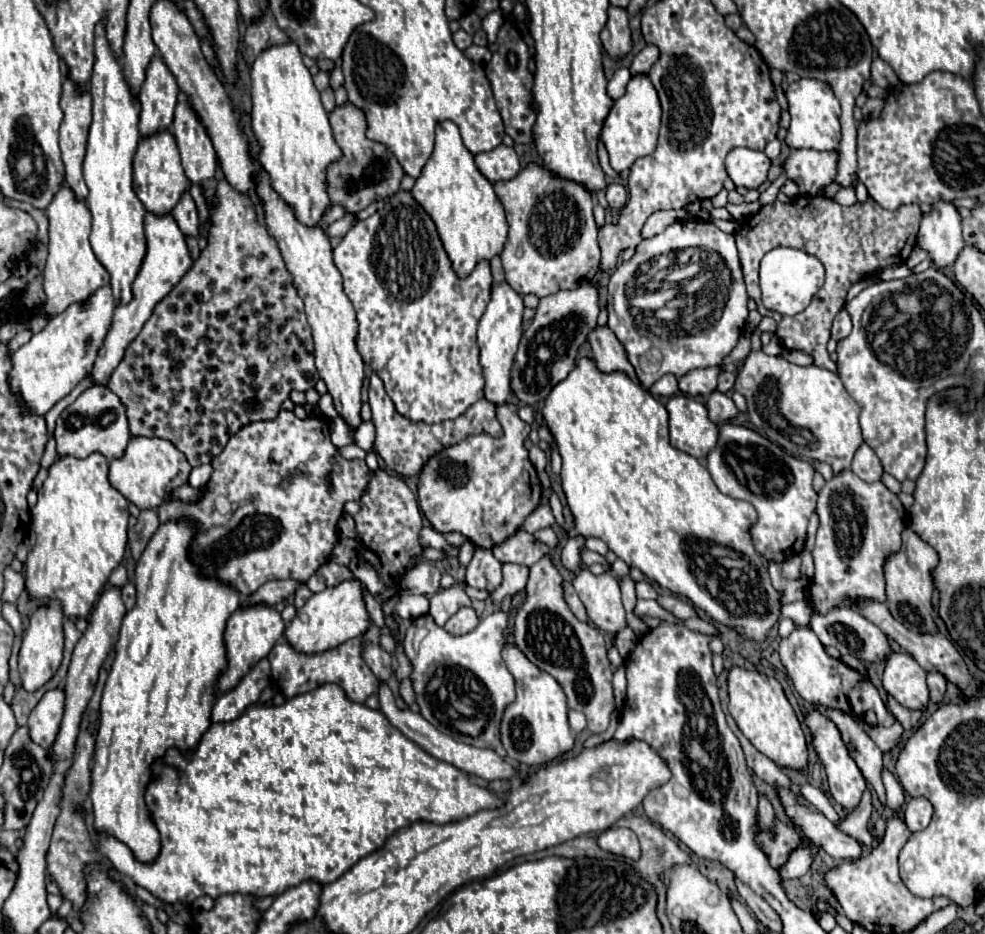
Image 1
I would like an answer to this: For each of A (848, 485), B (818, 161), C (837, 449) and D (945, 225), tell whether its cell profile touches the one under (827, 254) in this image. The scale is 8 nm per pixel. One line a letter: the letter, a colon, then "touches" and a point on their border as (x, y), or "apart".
A: apart
B: touches (809, 195)
C: touches (824, 368)
D: touches (918, 228)

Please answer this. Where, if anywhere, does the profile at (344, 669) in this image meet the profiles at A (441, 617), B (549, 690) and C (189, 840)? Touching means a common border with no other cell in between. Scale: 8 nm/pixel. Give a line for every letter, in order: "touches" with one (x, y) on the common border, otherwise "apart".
A: apart
B: apart
C: touches (329, 682)

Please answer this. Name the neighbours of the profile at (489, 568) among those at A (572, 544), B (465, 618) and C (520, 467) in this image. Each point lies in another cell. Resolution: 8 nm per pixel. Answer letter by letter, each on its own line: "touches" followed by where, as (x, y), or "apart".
A: apart
B: apart
C: touches (484, 548)

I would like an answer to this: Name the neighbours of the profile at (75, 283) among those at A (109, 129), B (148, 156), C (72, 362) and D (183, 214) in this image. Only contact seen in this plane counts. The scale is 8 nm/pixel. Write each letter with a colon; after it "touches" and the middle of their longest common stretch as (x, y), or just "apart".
A: touches (91, 245)
B: apart
C: touches (80, 301)
D: apart

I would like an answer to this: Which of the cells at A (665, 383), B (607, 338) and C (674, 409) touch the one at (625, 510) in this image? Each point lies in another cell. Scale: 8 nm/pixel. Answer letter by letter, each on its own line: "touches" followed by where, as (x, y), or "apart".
A: touches (654, 395)
B: touches (613, 370)
C: touches (669, 441)

